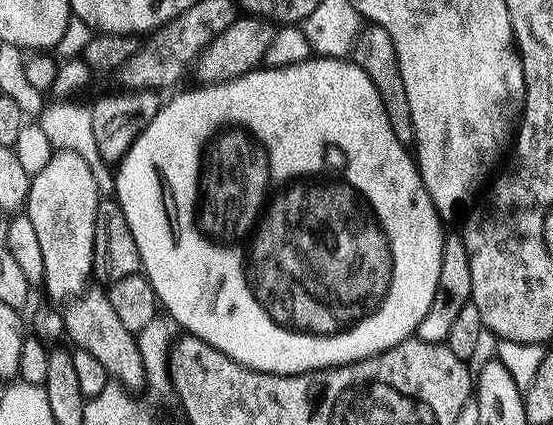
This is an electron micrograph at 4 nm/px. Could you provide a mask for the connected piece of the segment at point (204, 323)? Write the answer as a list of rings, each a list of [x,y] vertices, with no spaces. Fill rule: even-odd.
[[[311,58],[311,59],[309,59],[309,60],[305,60],[305,61],[304,61],[304,62],[300,62],[300,63],[299,63],[299,64],[297,64],[297,65],[296,65],[296,66],[284,66],[284,67],[283,67],[283,68],[267,68],[267,67],[265,67],[265,66],[262,66],[262,67],[259,67],[259,68],[258,68],[258,69],[257,69],[257,70],[255,70],[255,71],[253,71],[253,72],[250,72],[250,73],[248,73],[248,75],[246,75],[246,76],[241,76],[241,77],[240,77],[240,78],[236,78],[236,79],[235,79],[235,80],[226,80],[226,81],[225,81],[225,82],[224,82],[224,83],[223,83],[223,84],[207,84],[207,85],[205,85],[205,86],[194,86],[194,89],[192,89],[192,90],[191,90],[191,92],[182,92],[182,93],[180,93],[180,94],[179,94],[179,96],[174,96],[174,97],[172,97],[172,98],[171,98],[171,100],[169,100],[169,99],[167,99],[167,100],[166,100],[166,101],[165,101],[165,103],[163,103],[163,106],[162,106],[162,108],[161,108],[161,110],[159,110],[159,112],[158,112],[158,113],[157,113],[157,114],[156,114],[156,118],[152,118],[152,122],[151,122],[151,123],[150,123],[150,125],[148,125],[148,127],[147,127],[147,128],[145,128],[145,130],[144,130],[144,131],[142,131],[142,132],[141,132],[141,134],[140,134],[140,135],[139,135],[139,136],[138,136],[138,137],[137,137],[137,138],[136,138],[136,142],[132,142],[132,146],[131,146],[131,147],[130,147],[130,148],[129,148],[129,149],[128,149],[128,150],[127,150],[127,152],[126,152],[126,153],[125,153],[125,154],[124,154],[124,158],[123,158],[123,159],[122,159],[122,160],[120,160],[120,161],[118,161],[118,163],[117,163],[117,165],[116,165],[116,171],[118,171],[118,173],[116,173],[116,174],[115,174],[115,176],[114,176],[114,192],[112,192],[112,196],[113,196],[113,199],[115,199],[115,200],[117,200],[117,201],[118,201],[118,204],[119,204],[119,205],[120,205],[120,206],[121,206],[121,208],[122,208],[122,209],[123,209],[123,210],[124,210],[124,218],[128,218],[128,230],[132,230],[132,238],[136,238],[136,250],[140,250],[140,258],[141,258],[141,259],[142,259],[142,267],[141,267],[141,271],[142,271],[142,272],[143,272],[143,273],[144,273],[144,275],[145,275],[145,277],[146,277],[146,279],[147,279],[147,280],[149,280],[149,282],[150,282],[150,285],[151,285],[151,286],[152,286],[152,290],[153,290],[153,291],[154,291],[154,292],[155,292],[155,293],[156,293],[156,295],[158,295],[158,303],[159,303],[159,305],[161,305],[161,307],[162,307],[162,308],[163,308],[163,309],[164,309],[164,312],[165,312],[165,315],[166,315],[166,316],[167,316],[167,317],[169,317],[169,319],[171,319],[171,320],[173,320],[173,321],[174,321],[174,323],[175,323],[175,325],[177,325],[177,327],[178,327],[178,328],[179,328],[179,329],[182,329],[182,330],[185,330],[185,331],[186,331],[186,332],[187,332],[187,333],[189,333],[189,335],[191,335],[191,336],[195,336],[195,337],[196,337],[196,338],[200,338],[200,339],[201,339],[201,340],[203,340],[203,341],[204,341],[204,342],[208,342],[208,343],[209,343],[209,344],[210,344],[210,345],[211,345],[211,346],[213,346],[213,348],[215,348],[215,349],[216,349],[216,350],[220,350],[220,351],[221,351],[221,352],[222,352],[222,353],[224,353],[224,355],[226,355],[226,356],[227,356],[227,357],[228,357],[228,358],[232,358],[232,359],[233,359],[233,360],[234,360],[234,361],[235,361],[235,362],[237,362],[237,364],[243,364],[243,365],[244,365],[244,367],[246,367],[246,368],[255,368],[255,369],[256,369],[256,371],[257,371],[257,372],[275,372],[275,373],[276,373],[276,374],[280,374],[280,375],[281,375],[281,376],[294,376],[294,375],[296,375],[296,373],[298,373],[298,372],[317,372],[317,371],[318,371],[318,369],[320,369],[320,368],[336,368],[336,367],[338,367],[338,365],[339,365],[339,364],[354,364],[354,363],[355,363],[355,362],[356,362],[356,361],[357,361],[357,360],[366,360],[366,359],[368,359],[368,357],[369,357],[369,356],[375,356],[375,355],[376,355],[376,354],[380,354],[380,353],[381,353],[381,352],[383,352],[383,351],[384,351],[384,350],[388,350],[388,349],[389,349],[389,348],[394,348],[394,347],[396,347],[396,346],[397,346],[397,345],[398,345],[398,344],[399,344],[399,343],[400,343],[400,341],[402,341],[402,340],[409,340],[409,339],[411,339],[411,337],[413,337],[413,336],[414,336],[414,335],[415,335],[415,333],[417,333],[417,330],[418,330],[418,327],[419,327],[419,326],[420,326],[420,318],[424,318],[424,314],[428,314],[428,306],[432,306],[432,294],[436,294],[436,282],[437,282],[437,281],[438,281],[438,279],[439,279],[439,278],[440,278],[440,258],[441,258],[441,257],[442,257],[442,242],[443,242],[443,239],[444,239],[444,231],[443,231],[443,232],[442,232],[442,227],[444,227],[444,221],[443,221],[443,219],[442,219],[442,217],[441,217],[441,216],[439,216],[439,215],[438,215],[438,212],[437,212],[437,210],[435,210],[435,208],[434,208],[434,203],[433,203],[433,202],[432,202],[432,198],[431,198],[431,197],[430,197],[430,195],[429,195],[429,194],[428,194],[428,190],[427,190],[427,189],[426,189],[426,187],[425,187],[425,186],[424,186],[424,182],[423,182],[423,181],[422,181],[422,176],[421,176],[421,174],[420,174],[420,173],[418,173],[418,166],[417,166],[417,163],[416,163],[416,160],[415,160],[415,157],[414,157],[414,156],[413,156],[413,155],[411,155],[411,153],[410,153],[410,156],[409,156],[409,154],[408,154],[408,153],[406,153],[406,152],[409,152],[409,151],[408,151],[408,148],[407,148],[407,145],[405,145],[405,144],[402,144],[402,143],[400,143],[400,142],[399,142],[399,140],[398,140],[398,139],[397,139],[397,138],[396,138],[396,134],[392,134],[392,122],[388,122],[388,114],[384,114],[384,102],[380,102],[380,94],[376,94],[376,86],[372,86],[372,78],[368,78],[368,74],[364,74],[364,70],[360,70],[360,66],[359,66],[359,65],[358,65],[358,64],[355,64],[355,63],[353,63],[353,62],[351,62],[351,61],[350,61],[350,60],[349,60],[349,59],[346,59],[346,58]]]

